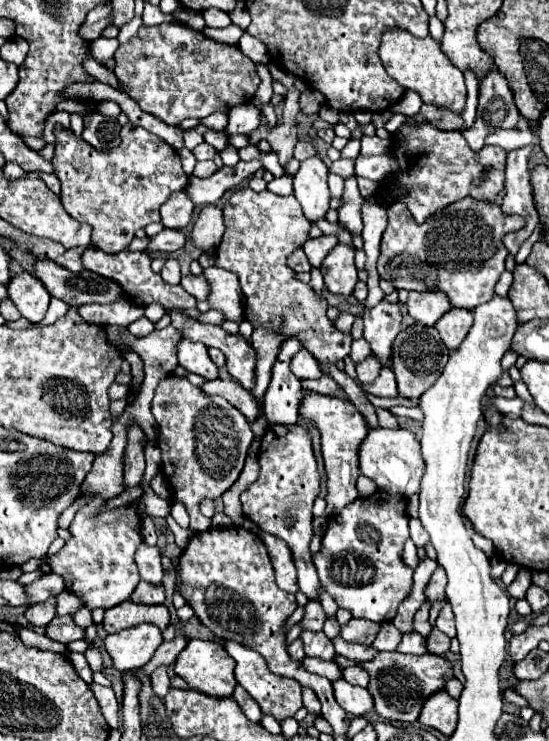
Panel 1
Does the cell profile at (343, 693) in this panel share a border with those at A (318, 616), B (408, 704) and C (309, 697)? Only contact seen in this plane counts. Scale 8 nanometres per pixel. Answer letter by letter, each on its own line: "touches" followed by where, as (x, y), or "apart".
A: apart
B: touches (371, 696)
C: apart

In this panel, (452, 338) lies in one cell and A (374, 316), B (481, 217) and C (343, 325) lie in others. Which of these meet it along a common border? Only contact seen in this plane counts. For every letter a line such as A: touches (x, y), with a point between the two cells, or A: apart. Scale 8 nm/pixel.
A: apart
B: touches (462, 308)
C: apart

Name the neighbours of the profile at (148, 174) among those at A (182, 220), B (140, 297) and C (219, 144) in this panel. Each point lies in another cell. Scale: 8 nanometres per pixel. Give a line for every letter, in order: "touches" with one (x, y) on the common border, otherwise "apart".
A: touches (166, 201)
B: touches (107, 251)
C: apart

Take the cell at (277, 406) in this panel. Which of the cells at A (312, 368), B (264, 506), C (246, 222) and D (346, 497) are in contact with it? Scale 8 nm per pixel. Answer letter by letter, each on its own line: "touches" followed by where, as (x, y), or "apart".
A: touches (289, 366)
B: touches (284, 425)
C: touches (296, 339)
D: touches (298, 406)

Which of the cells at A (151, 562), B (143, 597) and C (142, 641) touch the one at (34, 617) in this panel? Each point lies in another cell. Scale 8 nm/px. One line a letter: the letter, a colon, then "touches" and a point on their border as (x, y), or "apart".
A: apart
B: apart
C: apart

